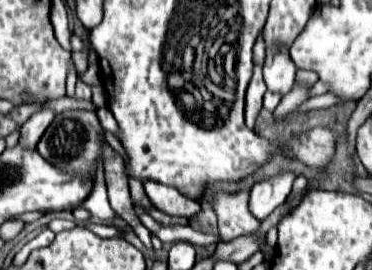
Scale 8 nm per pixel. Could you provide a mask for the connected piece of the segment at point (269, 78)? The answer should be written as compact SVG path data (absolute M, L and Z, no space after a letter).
M269 55L263 65L263 77L271 93L287 95L295 85L295 63L287 55Z

